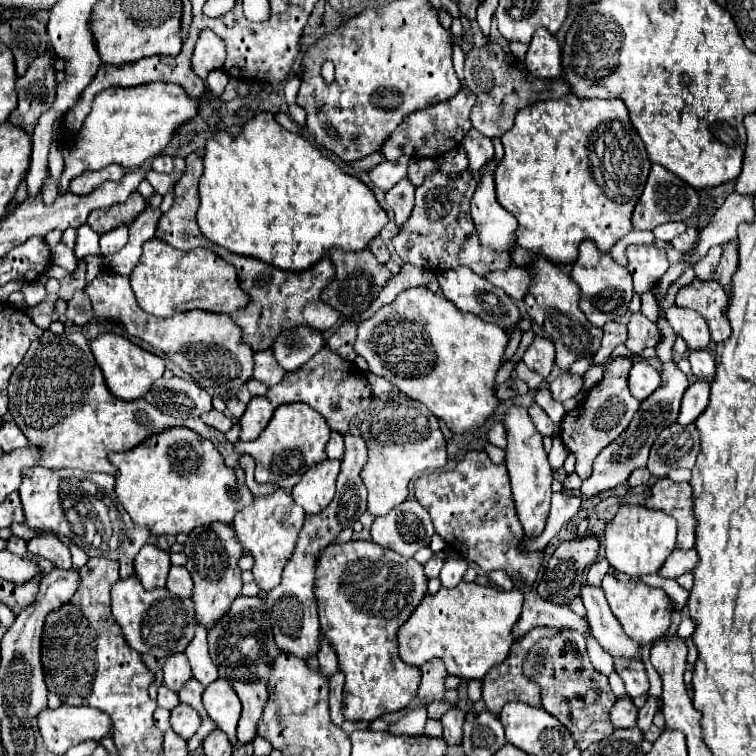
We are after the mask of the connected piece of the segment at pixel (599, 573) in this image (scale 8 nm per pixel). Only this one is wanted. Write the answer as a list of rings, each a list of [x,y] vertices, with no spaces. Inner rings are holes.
[[[602,560],[602,566],[590,566],[590,570],[588,570],[588,584],[600,586],[600,582],[602,582],[604,574],[608,572],[608,568],[610,568],[610,564],[606,560]]]

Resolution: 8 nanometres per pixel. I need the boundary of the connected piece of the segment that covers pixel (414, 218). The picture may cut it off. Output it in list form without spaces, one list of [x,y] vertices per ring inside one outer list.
[[[440,170],[430,172],[424,184],[416,188],[416,204],[408,222],[404,222],[400,232],[392,238],[398,256],[408,264],[416,264],[432,272],[468,266],[478,276],[486,276],[488,272],[510,268],[510,256],[504,258],[504,254],[492,254],[492,250],[484,250],[476,238],[476,226],[472,226],[472,216],[468,214],[474,190],[476,180],[468,170],[456,176],[446,176]]]

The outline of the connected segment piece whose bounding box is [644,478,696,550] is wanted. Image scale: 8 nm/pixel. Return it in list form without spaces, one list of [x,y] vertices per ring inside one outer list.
[[[660,478],[644,506],[674,516],[678,522],[676,548],[690,550],[694,546],[696,522],[692,514],[692,488],[688,482],[672,482],[670,478]]]

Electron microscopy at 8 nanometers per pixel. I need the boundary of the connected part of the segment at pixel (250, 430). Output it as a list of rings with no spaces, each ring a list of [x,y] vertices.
[[[254,396],[246,406],[244,416],[240,418],[242,424],[242,440],[254,440],[266,428],[274,414],[274,406],[268,402],[266,396]]]

